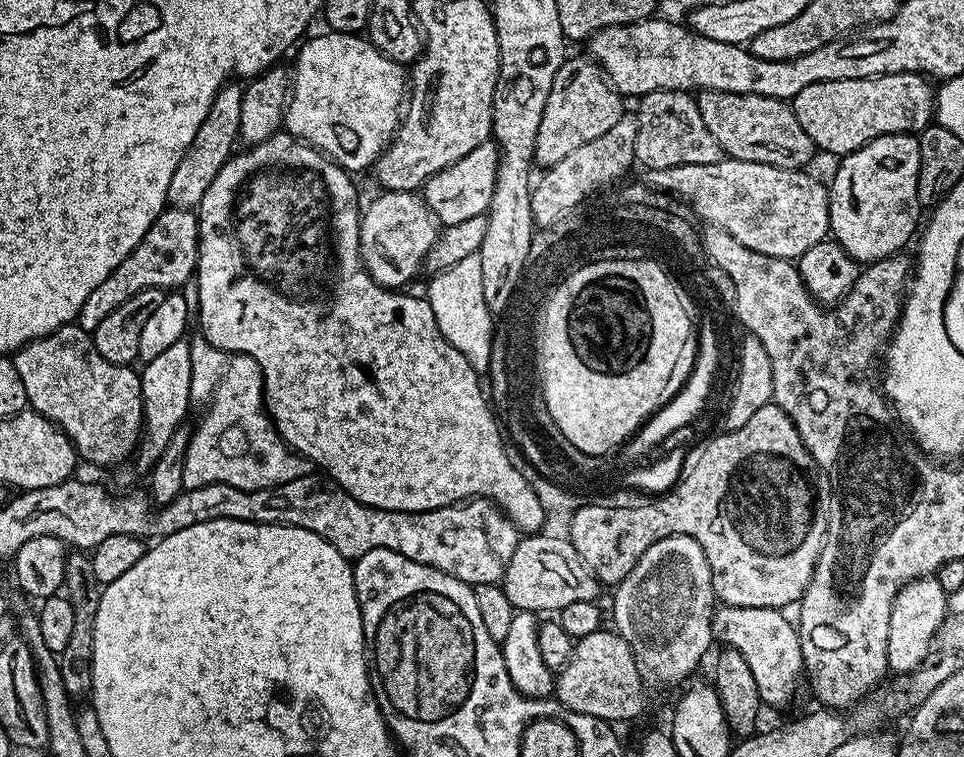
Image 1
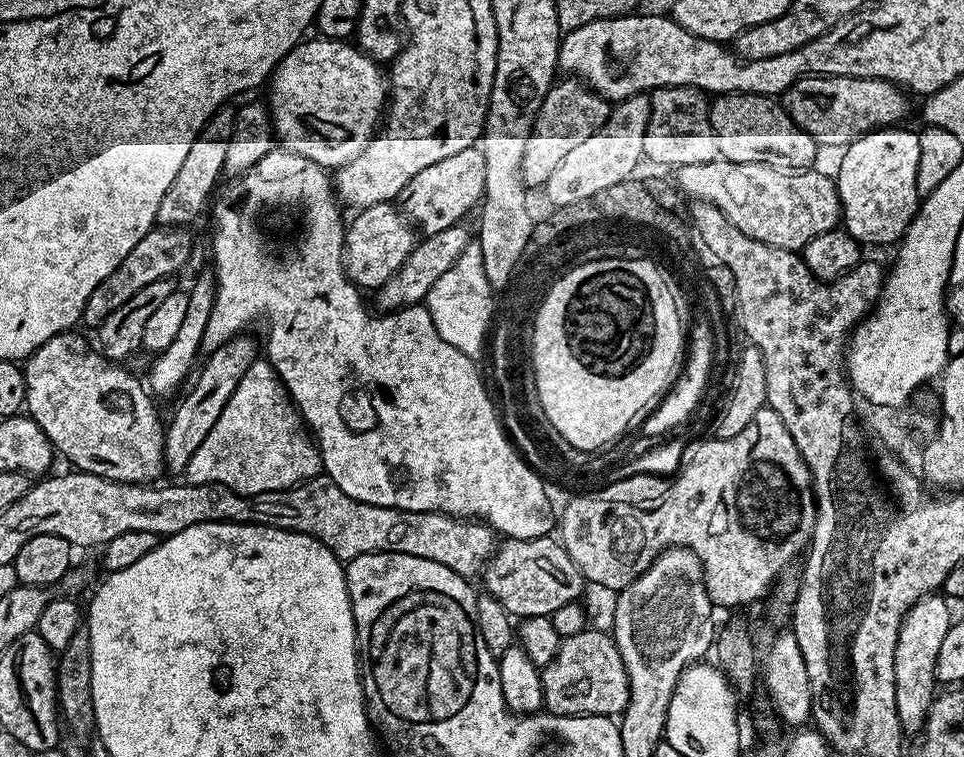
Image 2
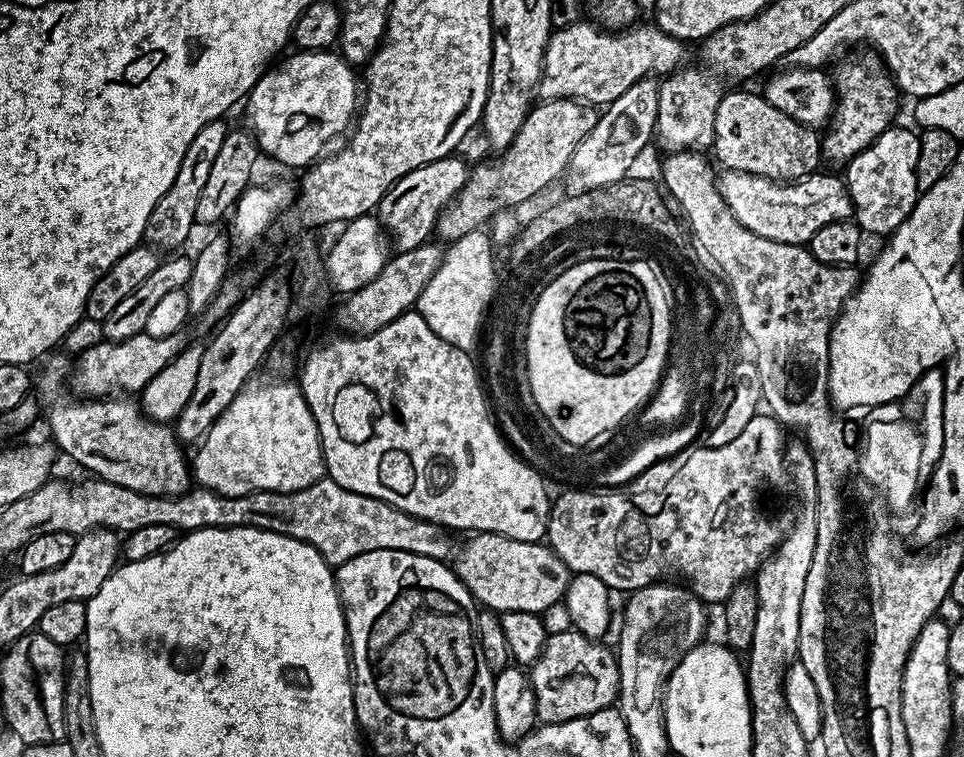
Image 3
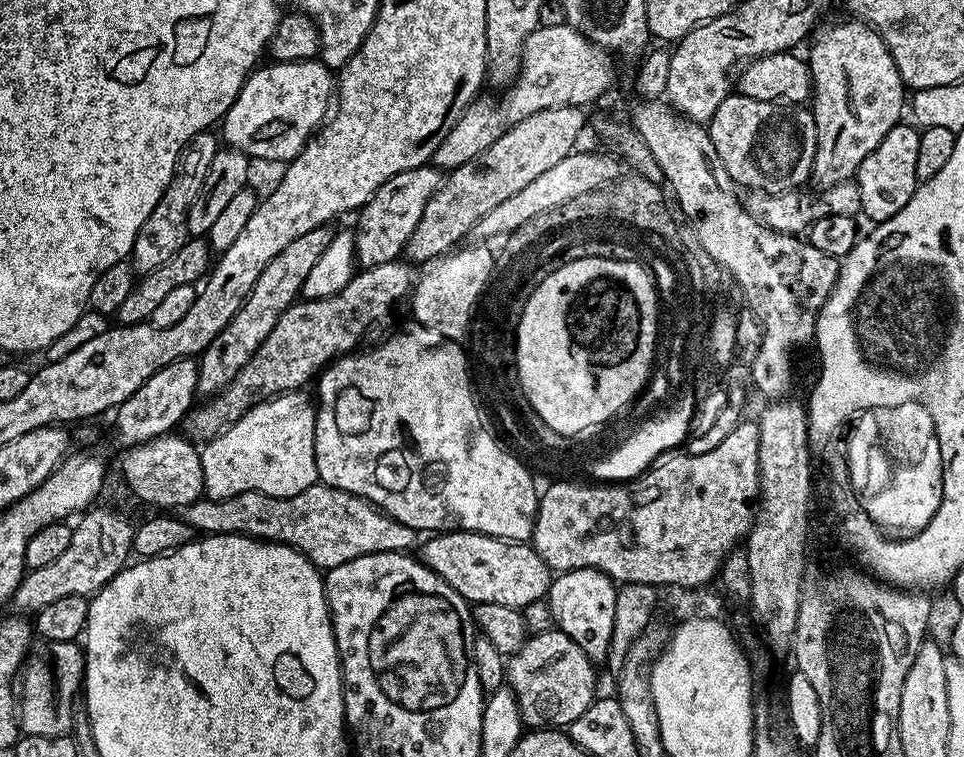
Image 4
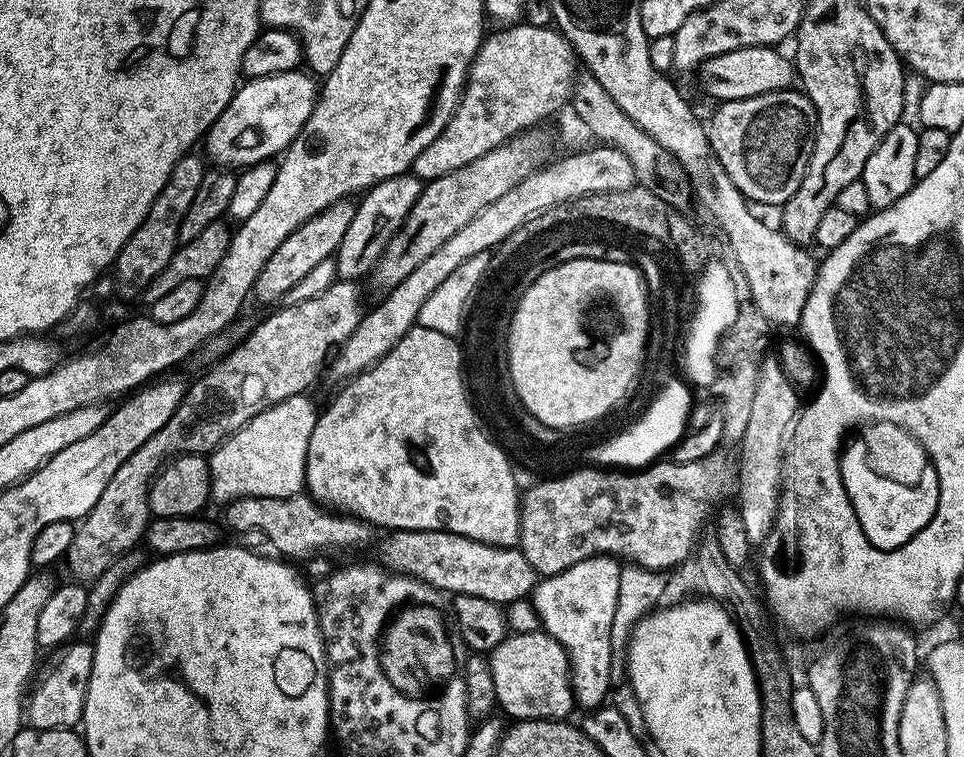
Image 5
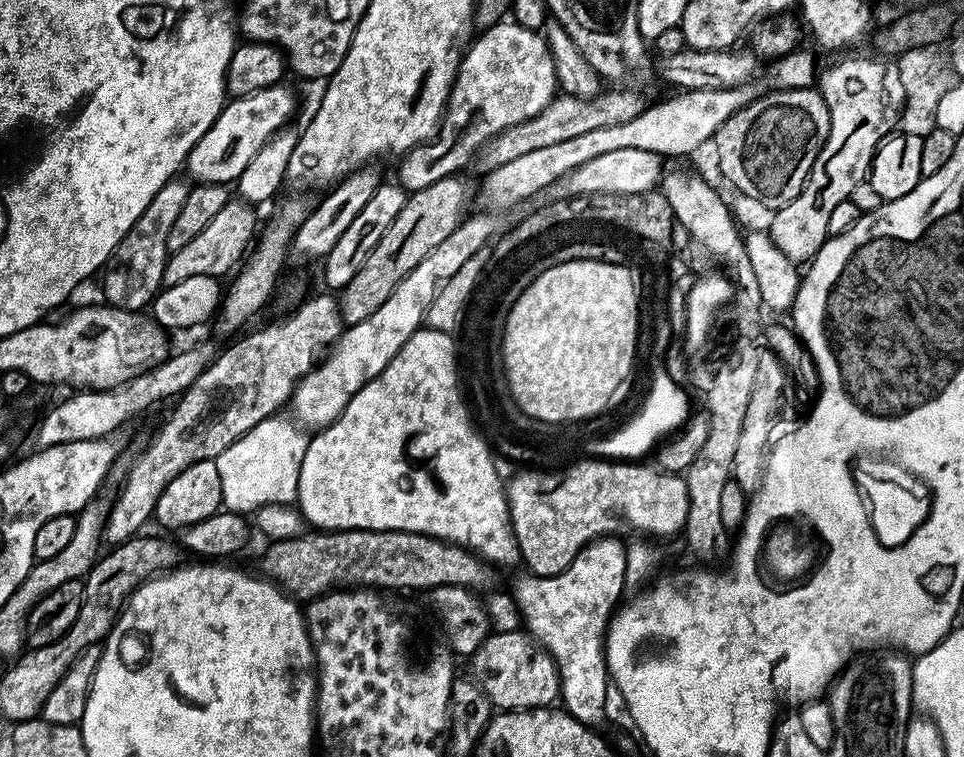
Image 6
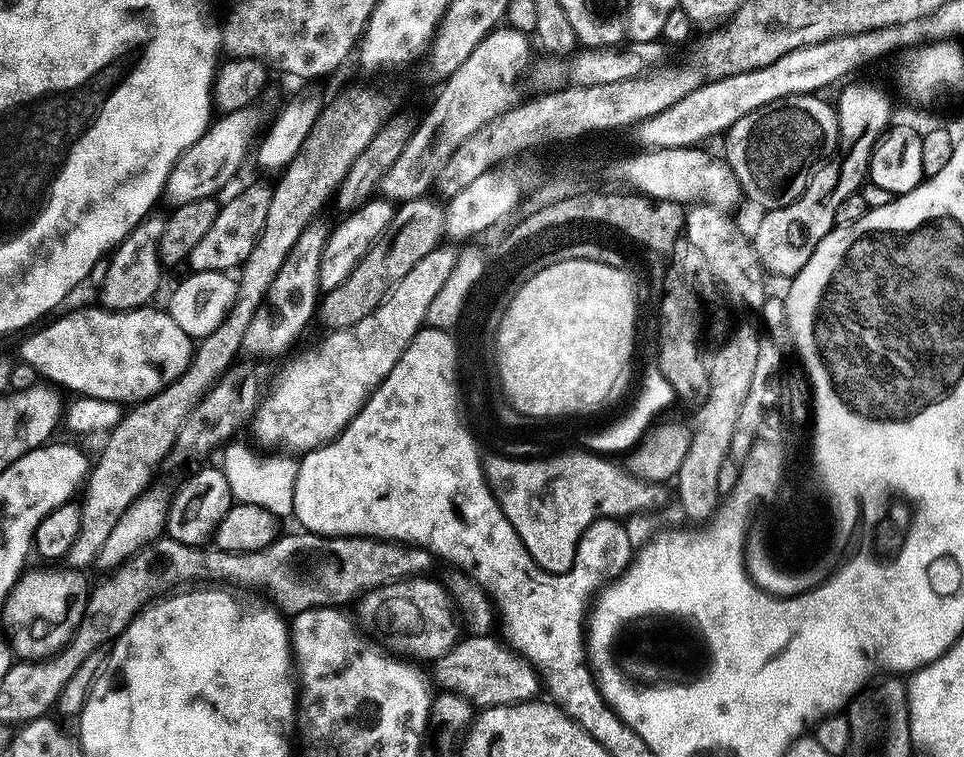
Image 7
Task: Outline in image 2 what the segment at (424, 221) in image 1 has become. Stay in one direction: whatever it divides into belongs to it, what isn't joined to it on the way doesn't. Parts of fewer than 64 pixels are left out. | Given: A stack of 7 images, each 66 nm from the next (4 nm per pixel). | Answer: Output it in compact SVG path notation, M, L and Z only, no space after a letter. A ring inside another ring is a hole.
M391 203L363 208L355 216L345 229L345 272L358 288L372 292L383 286L408 260L416 245L415 231L408 218Z

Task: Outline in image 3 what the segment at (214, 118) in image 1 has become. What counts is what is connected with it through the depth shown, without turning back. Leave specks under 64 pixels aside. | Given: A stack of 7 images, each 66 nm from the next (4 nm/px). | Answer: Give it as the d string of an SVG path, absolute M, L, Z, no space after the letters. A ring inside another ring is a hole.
M223 119L211 120L209 124L202 126L202 130L198 130L198 134L194 134L194 142L190 142L170 190L162 194L158 206L154 206L150 214L150 222L144 231L144 240L151 247L157 250L176 248L191 234L192 228L194 229L198 198L206 187L206 180L210 178L210 166L214 166L214 158L218 158L218 150L222 150L222 142L230 131L229 125L226 126L224 123Z

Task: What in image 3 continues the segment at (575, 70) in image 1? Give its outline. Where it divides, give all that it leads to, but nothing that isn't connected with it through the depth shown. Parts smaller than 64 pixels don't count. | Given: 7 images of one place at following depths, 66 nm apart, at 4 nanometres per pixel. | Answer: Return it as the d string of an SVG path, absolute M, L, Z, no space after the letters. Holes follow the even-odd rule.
M576 98L537 103L522 122L514 142L497 155L500 157L493 164L480 164L469 171L464 189L440 211L435 235L440 235L441 241L451 242L462 238L462 234L483 229L497 212L511 207L510 204L524 204L555 180L559 181L579 144L594 130L597 117L593 105Z

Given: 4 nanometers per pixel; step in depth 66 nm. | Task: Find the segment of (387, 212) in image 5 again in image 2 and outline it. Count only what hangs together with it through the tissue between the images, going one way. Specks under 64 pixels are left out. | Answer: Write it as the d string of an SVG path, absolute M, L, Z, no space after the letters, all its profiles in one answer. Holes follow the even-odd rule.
M473 146L458 150L458 154L450 154L450 158L442 158L442 162L434 162L434 166L426 166L426 170L414 174L414 178L410 178L400 191L398 208L424 236L438 234L438 230L461 223L465 219L463 216L483 201L485 186L484 150L483 147Z

